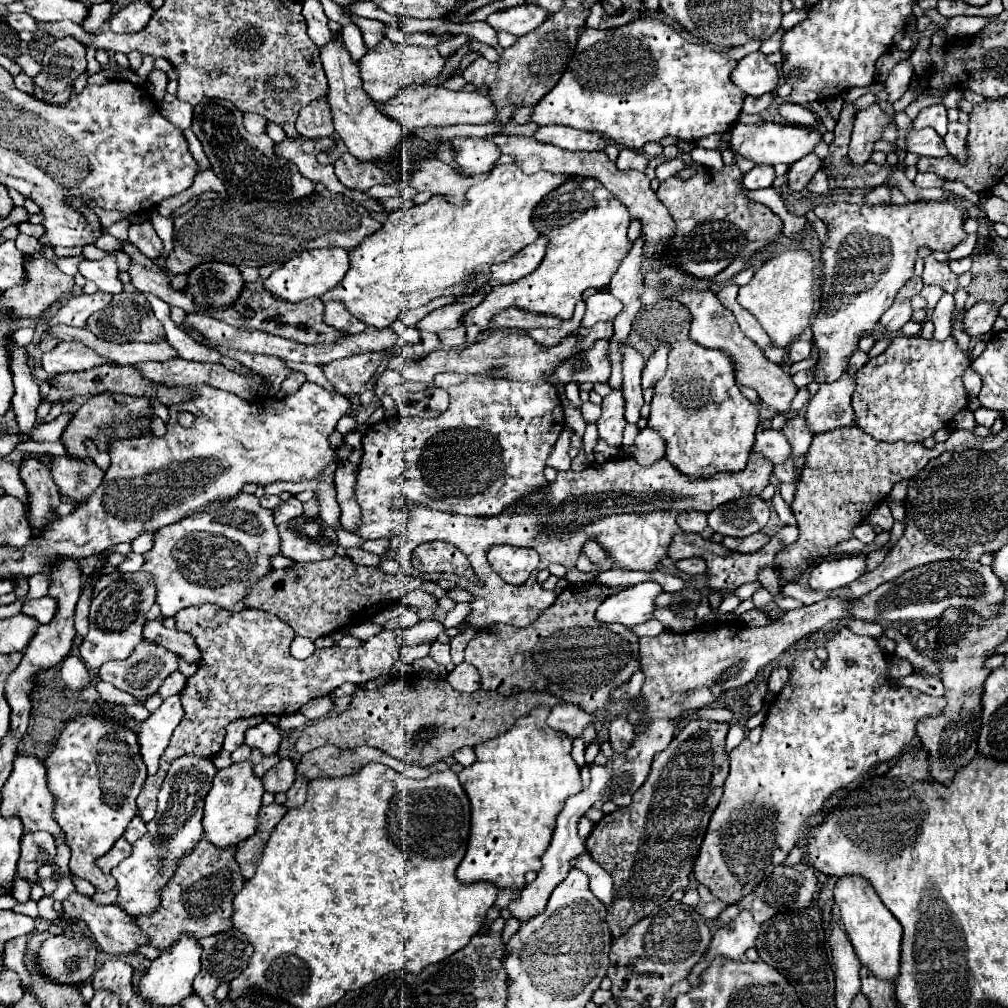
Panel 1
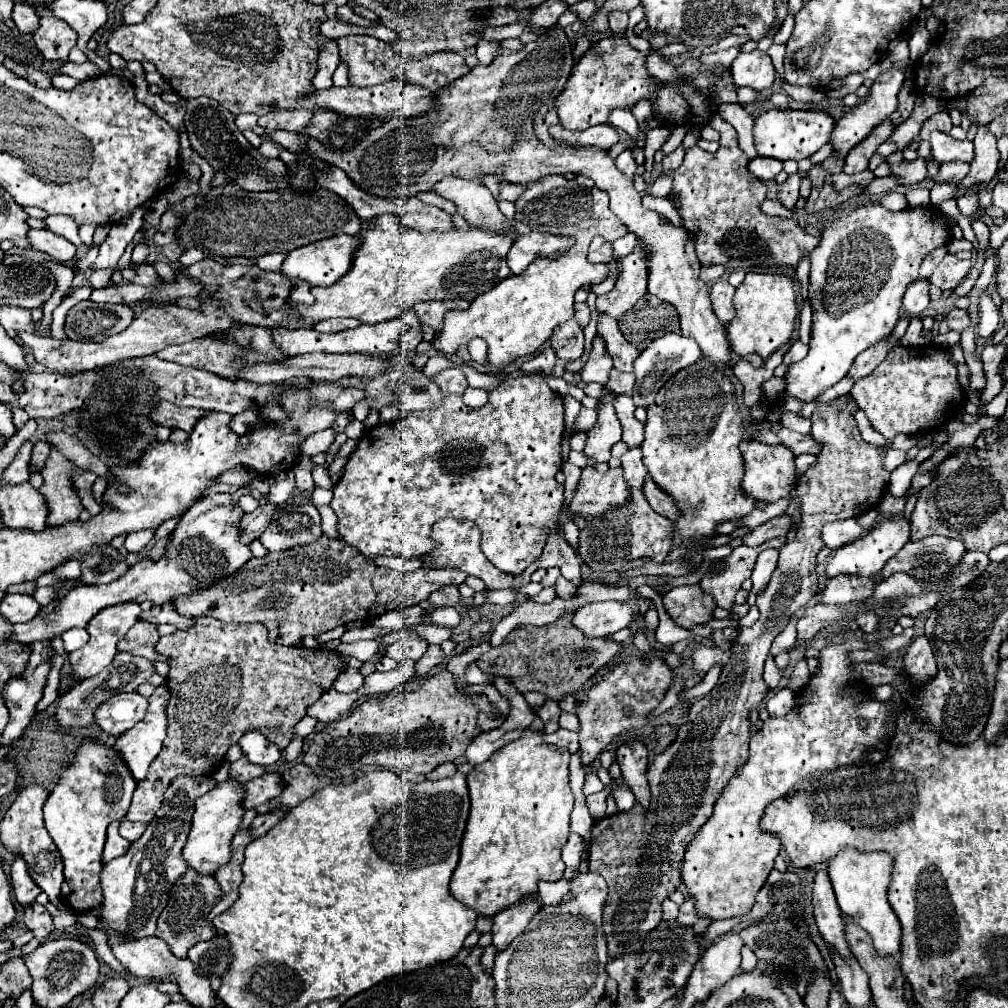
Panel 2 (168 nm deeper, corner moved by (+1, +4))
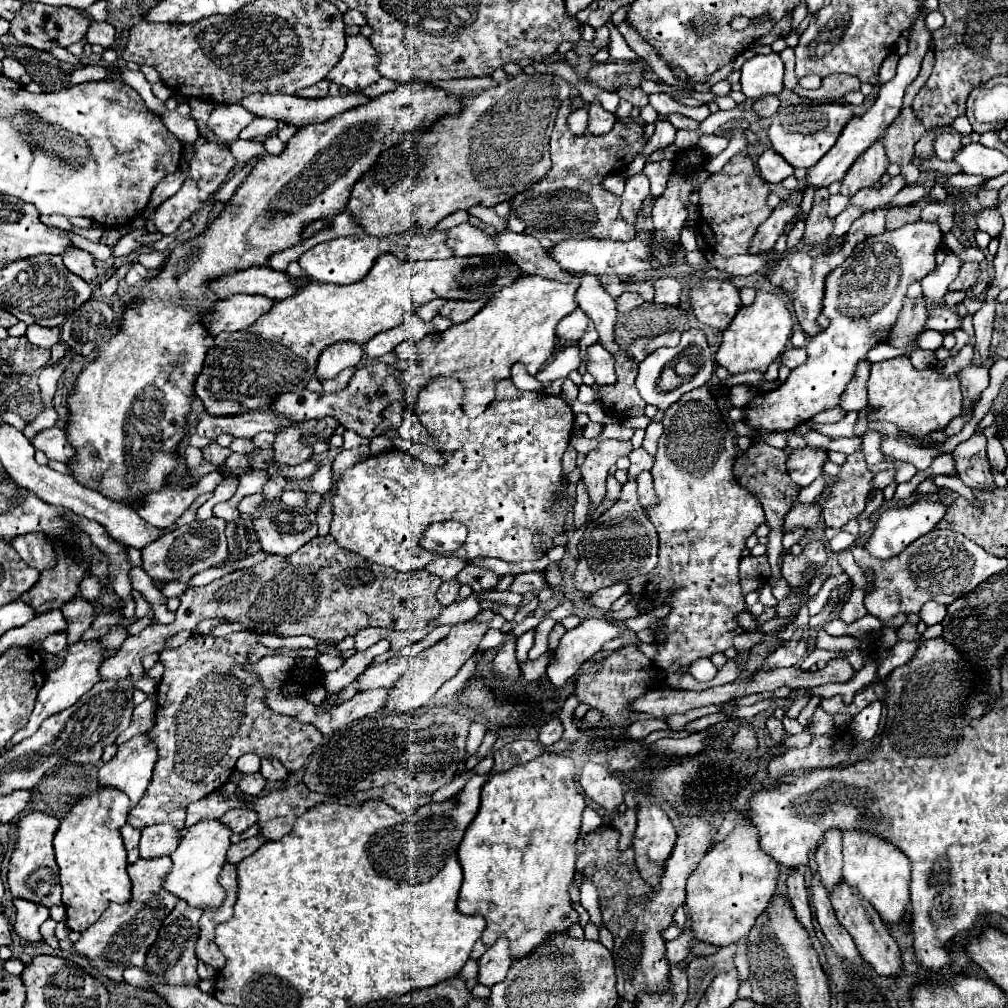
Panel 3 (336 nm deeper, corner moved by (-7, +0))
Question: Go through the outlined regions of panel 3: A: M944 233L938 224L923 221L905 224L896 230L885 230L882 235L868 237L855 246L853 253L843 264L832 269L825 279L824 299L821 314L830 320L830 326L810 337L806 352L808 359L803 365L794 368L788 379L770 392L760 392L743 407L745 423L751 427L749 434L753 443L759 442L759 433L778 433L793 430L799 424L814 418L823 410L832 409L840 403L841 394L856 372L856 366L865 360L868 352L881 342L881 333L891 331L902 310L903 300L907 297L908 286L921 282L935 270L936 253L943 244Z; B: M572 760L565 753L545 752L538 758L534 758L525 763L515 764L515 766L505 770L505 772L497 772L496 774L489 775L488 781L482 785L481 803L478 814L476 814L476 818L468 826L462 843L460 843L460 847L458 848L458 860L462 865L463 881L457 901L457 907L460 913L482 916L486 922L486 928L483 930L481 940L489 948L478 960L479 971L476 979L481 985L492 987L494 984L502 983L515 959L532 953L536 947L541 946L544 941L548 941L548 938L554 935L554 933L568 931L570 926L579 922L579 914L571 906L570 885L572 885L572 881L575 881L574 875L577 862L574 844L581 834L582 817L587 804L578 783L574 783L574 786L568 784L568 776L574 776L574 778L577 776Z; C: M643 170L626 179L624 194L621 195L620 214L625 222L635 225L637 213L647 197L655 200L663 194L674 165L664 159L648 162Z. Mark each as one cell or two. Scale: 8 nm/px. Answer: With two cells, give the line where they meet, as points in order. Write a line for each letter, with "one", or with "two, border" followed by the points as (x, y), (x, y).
A: one
B: two, border (489, 947), (503, 935), (509, 942), (510, 954), (514, 959)
C: two, border (641, 172), (648, 179), (650, 196)

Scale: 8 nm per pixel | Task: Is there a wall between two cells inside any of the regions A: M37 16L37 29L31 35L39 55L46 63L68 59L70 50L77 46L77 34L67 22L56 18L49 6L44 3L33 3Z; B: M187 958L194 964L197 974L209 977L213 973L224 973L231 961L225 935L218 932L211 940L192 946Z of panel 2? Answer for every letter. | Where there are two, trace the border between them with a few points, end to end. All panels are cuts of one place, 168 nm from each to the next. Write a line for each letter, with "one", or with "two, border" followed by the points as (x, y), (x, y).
A: one
B: one

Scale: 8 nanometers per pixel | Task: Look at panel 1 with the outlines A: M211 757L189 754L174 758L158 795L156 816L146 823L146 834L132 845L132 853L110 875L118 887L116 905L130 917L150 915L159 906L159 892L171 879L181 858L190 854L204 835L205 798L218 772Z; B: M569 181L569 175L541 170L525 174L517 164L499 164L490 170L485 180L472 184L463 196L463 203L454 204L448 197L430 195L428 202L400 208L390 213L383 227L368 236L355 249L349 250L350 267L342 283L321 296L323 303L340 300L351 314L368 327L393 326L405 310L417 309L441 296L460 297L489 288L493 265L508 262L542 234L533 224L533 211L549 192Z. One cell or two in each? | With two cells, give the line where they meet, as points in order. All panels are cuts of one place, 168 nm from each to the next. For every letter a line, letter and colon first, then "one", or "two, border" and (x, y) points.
A: one
B: one

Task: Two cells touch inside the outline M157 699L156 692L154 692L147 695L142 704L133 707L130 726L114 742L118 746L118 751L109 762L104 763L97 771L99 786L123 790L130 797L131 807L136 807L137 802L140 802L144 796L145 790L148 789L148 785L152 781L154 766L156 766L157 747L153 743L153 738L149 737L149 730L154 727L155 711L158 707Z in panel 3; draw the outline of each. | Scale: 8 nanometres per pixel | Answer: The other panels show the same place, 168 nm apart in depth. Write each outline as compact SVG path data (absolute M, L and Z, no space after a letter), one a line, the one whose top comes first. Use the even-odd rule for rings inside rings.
M154 692L147 695L146 700L142 704L133 707L130 726L116 738L116 742L114 742L116 746L120 746L120 744L128 742L130 738L148 732L154 727L155 711L158 707L157 699L156 692Z
M149 731L120 744L118 751L97 771L99 786L109 786L128 794L136 807L148 789L157 761L157 747Z

